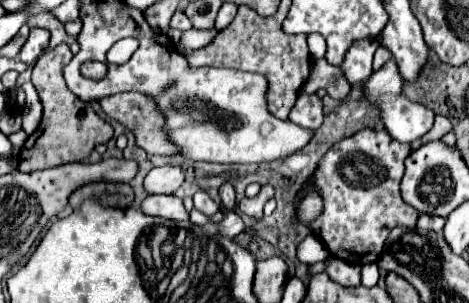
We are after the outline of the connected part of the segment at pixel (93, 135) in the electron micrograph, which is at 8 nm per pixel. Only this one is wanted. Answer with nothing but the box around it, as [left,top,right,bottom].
[18,43,112,173]

